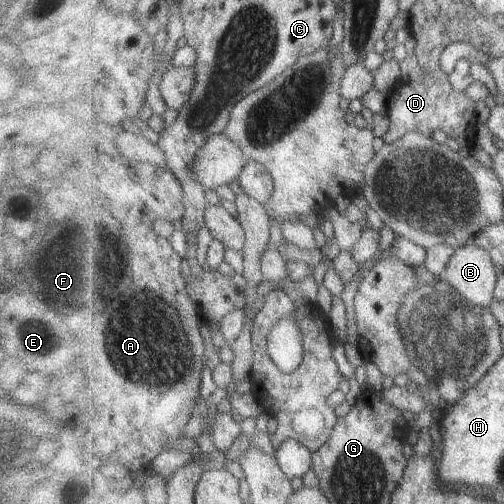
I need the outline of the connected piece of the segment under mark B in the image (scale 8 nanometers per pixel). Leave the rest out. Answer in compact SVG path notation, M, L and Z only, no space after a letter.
M470 245L456 249L447 268L440 274L475 310L488 307L498 284L498 269L484 248Z

